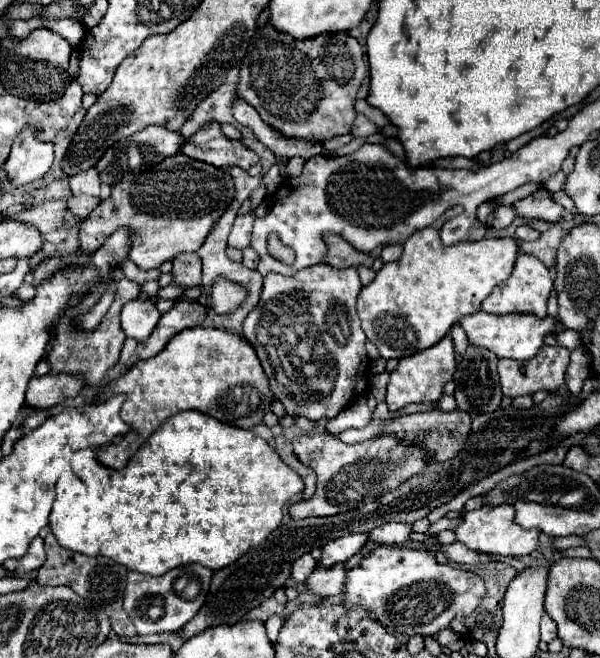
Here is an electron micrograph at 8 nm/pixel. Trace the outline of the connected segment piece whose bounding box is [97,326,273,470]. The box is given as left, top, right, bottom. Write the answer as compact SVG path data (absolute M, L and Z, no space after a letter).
M203 326L179 332L157 356L133 364L121 378L107 382L99 400L107 400L111 394L127 396L121 418L131 426L119 444L97 450L97 460L115 470L121 470L159 424L177 412L197 410L225 424L251 430L263 420L273 400L269 380L251 344L233 332Z

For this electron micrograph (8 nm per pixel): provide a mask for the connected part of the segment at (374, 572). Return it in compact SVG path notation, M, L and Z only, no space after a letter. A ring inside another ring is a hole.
M377 546L371 556L363 558L357 568L349 570L349 576L345 578L343 602L347 608L355 608L355 606L367 608L367 612L369 612L369 616L373 616L373 620L377 620L377 622L385 624L385 628L391 628L405 636L415 636L415 634L433 636L439 630L447 628L453 618L469 616L479 606L483 596L485 596L485 584L477 574L457 570L449 564L437 564L433 552L429 552L429 550Z

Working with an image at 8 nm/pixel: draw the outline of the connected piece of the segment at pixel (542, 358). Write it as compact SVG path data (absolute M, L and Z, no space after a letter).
M543 346L537 356L527 362L501 358L499 378L505 396L525 396L537 390L555 390L565 384L569 366L569 350L561 346Z

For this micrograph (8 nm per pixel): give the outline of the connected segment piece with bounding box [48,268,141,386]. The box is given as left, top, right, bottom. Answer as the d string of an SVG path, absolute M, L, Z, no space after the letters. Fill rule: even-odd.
M117 268L113 270L113 276L109 276L109 284L115 284L115 300L109 308L109 312L103 316L101 324L95 328L95 330L90 332L84 332L79 329L75 329L73 322L76 315L82 315L89 311L91 306L93 306L93 300L97 300L97 296L90 296L90 294L76 307L67 311L65 316L59 321L56 327L57 336L52 343L52 348L49 356L48 362L50 367L50 372L71 372L71 374L81 374L85 378L85 384L89 386L95 386L103 380L105 372L115 366L117 362L117 356L121 354L121 348L123 348L123 342L125 342L125 332L121 332L121 324L119 324L119 314L121 314L121 308L137 298L141 294L141 284L137 282L131 282L125 278L125 274Z

